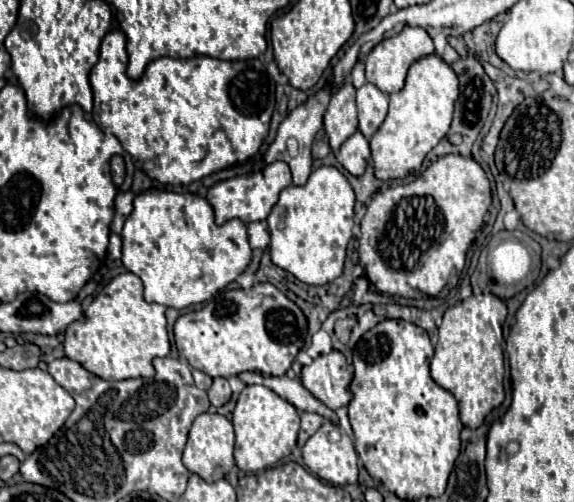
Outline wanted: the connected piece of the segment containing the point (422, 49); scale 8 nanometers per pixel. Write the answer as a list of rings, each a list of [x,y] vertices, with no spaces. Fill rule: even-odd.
[[[407,26],[403,28],[397,36],[393,38],[387,38],[383,42],[379,42],[371,52],[369,56],[365,58],[365,70],[367,70],[367,82],[375,84],[381,92],[385,94],[393,94],[393,92],[399,92],[403,86],[405,86],[405,76],[407,76],[407,70],[409,66],[419,60],[421,56],[427,56],[427,54],[433,54],[433,40],[429,38],[429,34],[423,30],[423,28],[413,28],[413,26]]]

